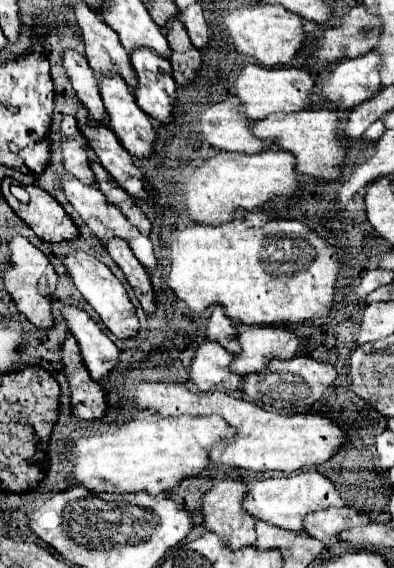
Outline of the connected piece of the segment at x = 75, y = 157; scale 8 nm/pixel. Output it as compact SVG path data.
M65 116L61 122L61 134L65 130L65 146L63 148L63 164L65 170L71 172L75 178L81 182L87 182L95 186L95 176L89 168L87 162L87 148L85 148L85 138L77 128L77 122L73 116Z

